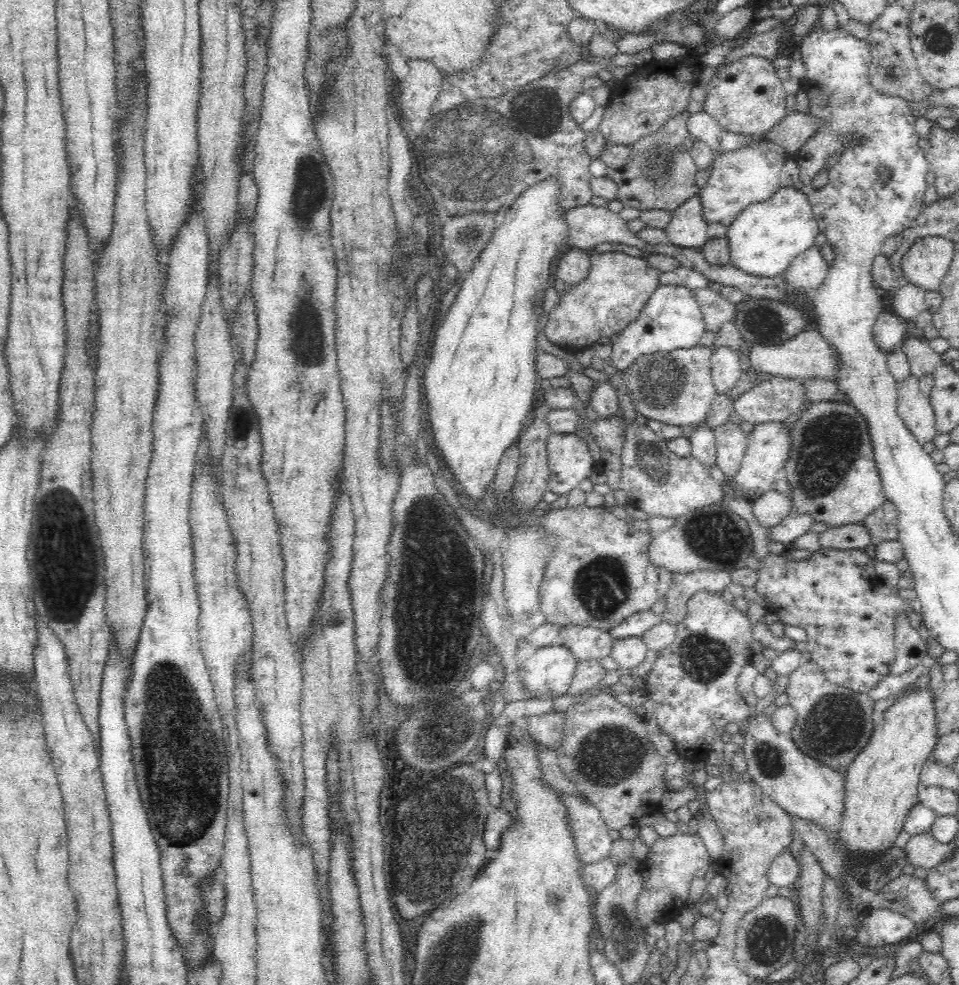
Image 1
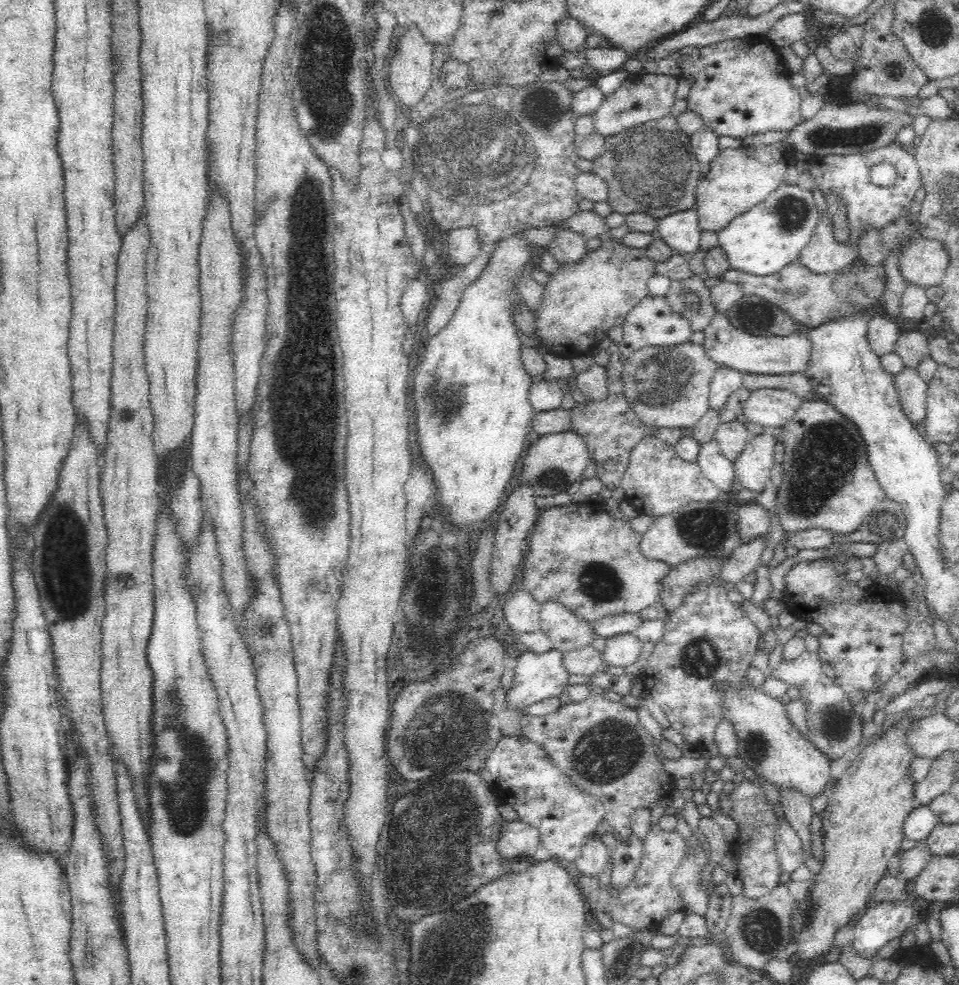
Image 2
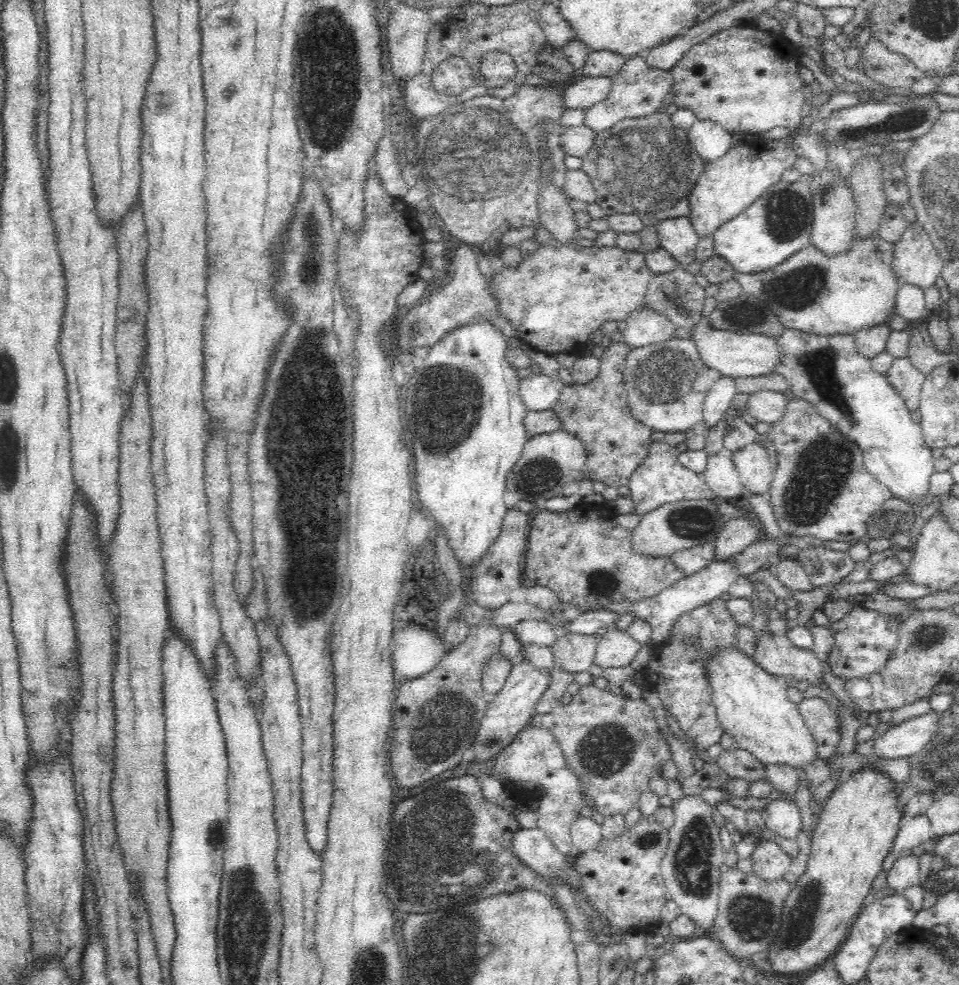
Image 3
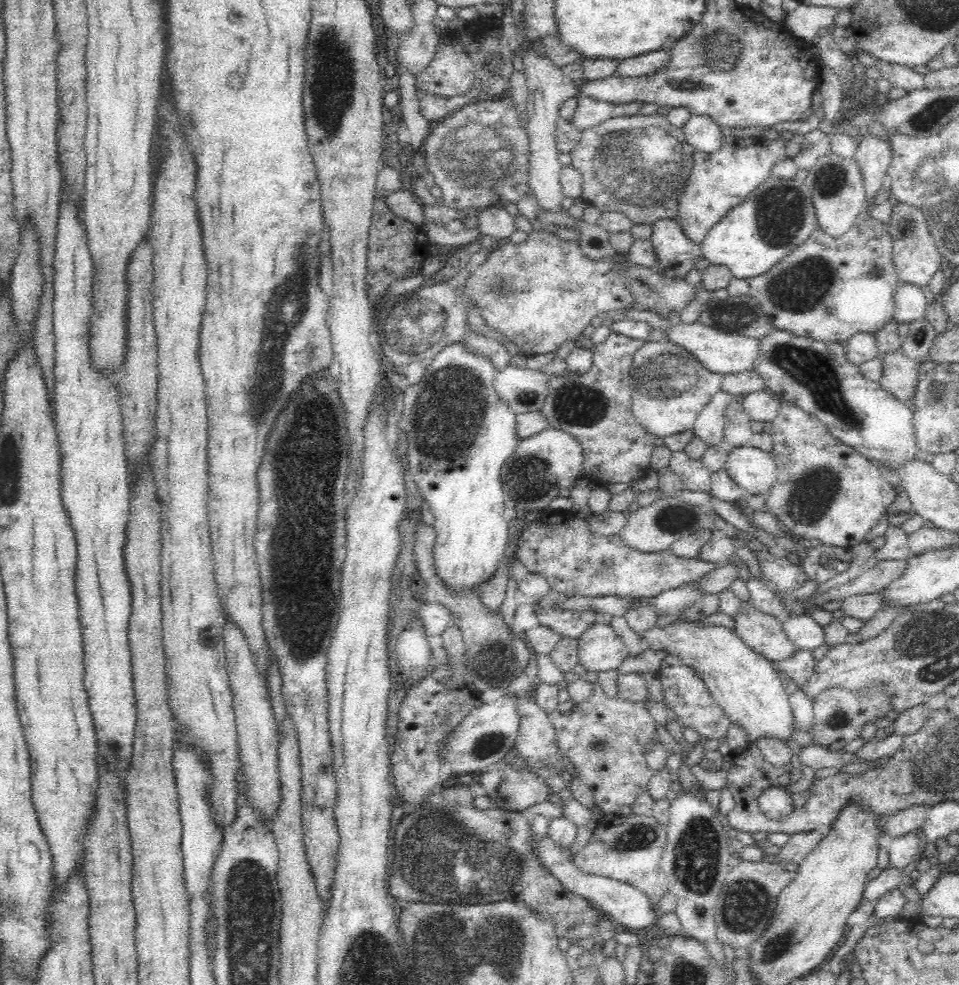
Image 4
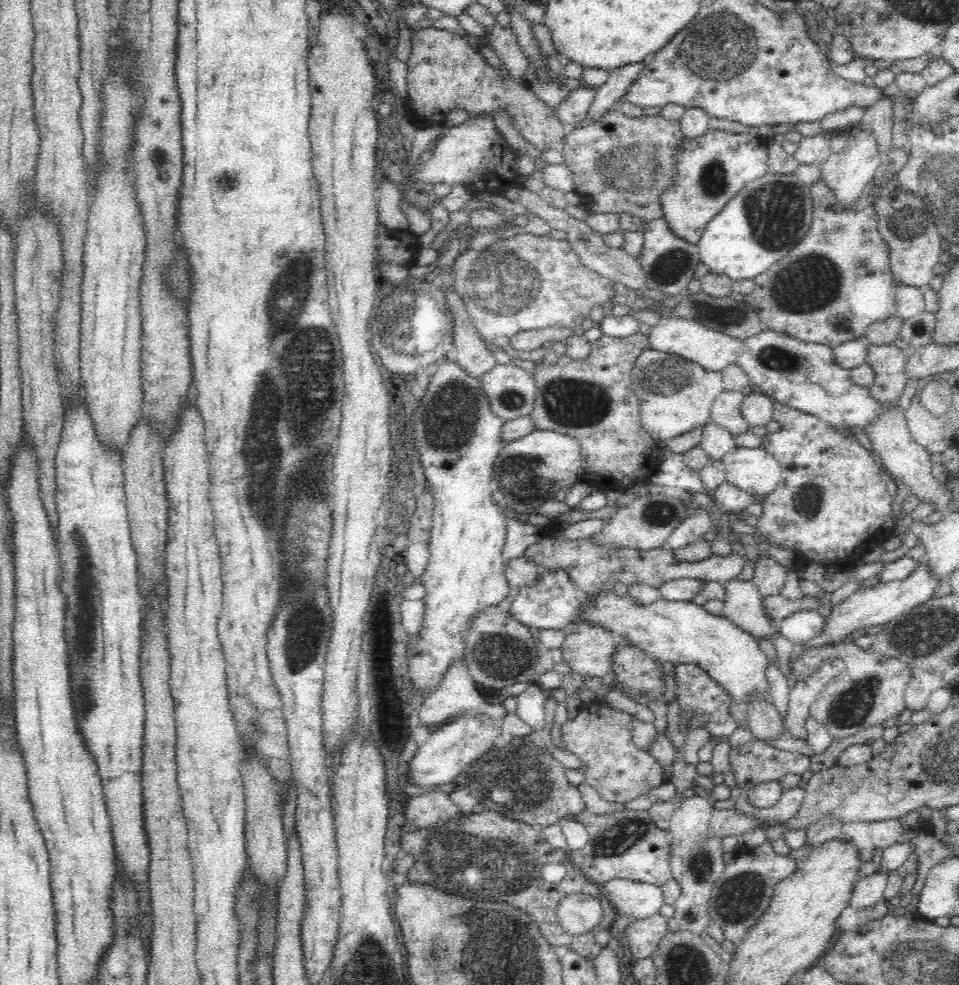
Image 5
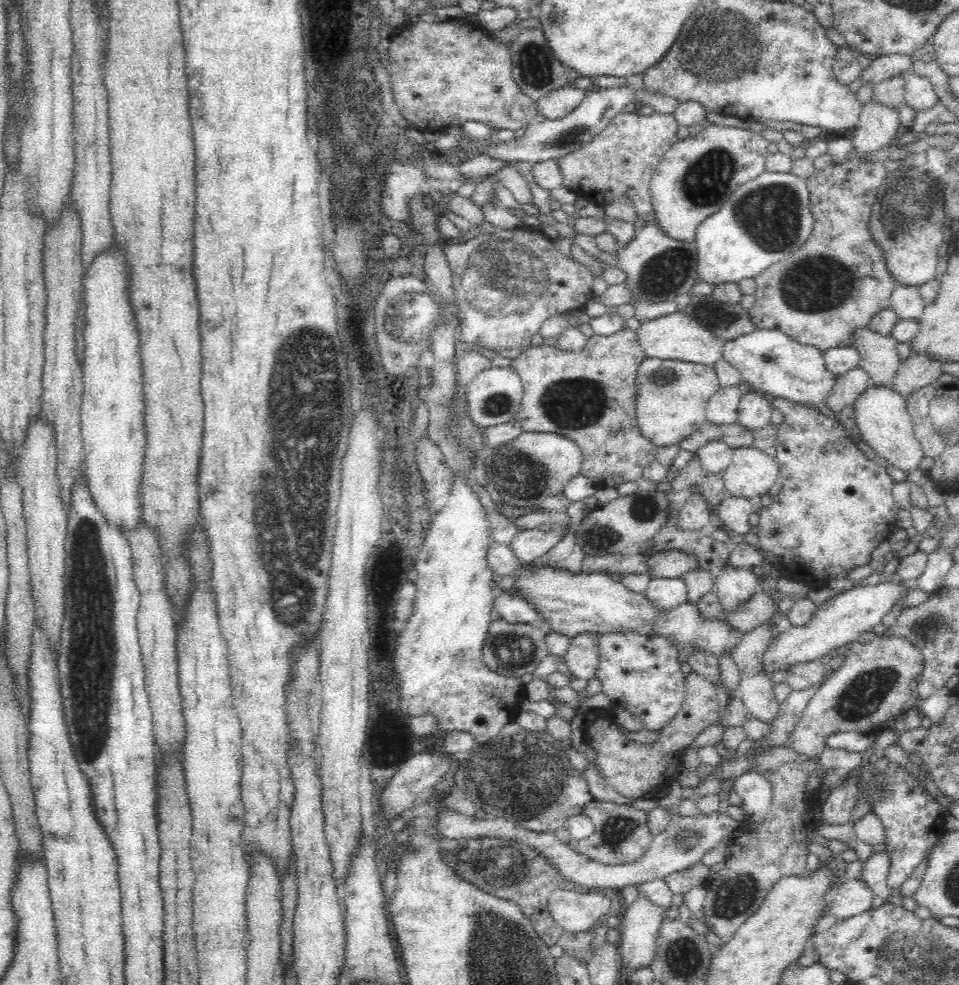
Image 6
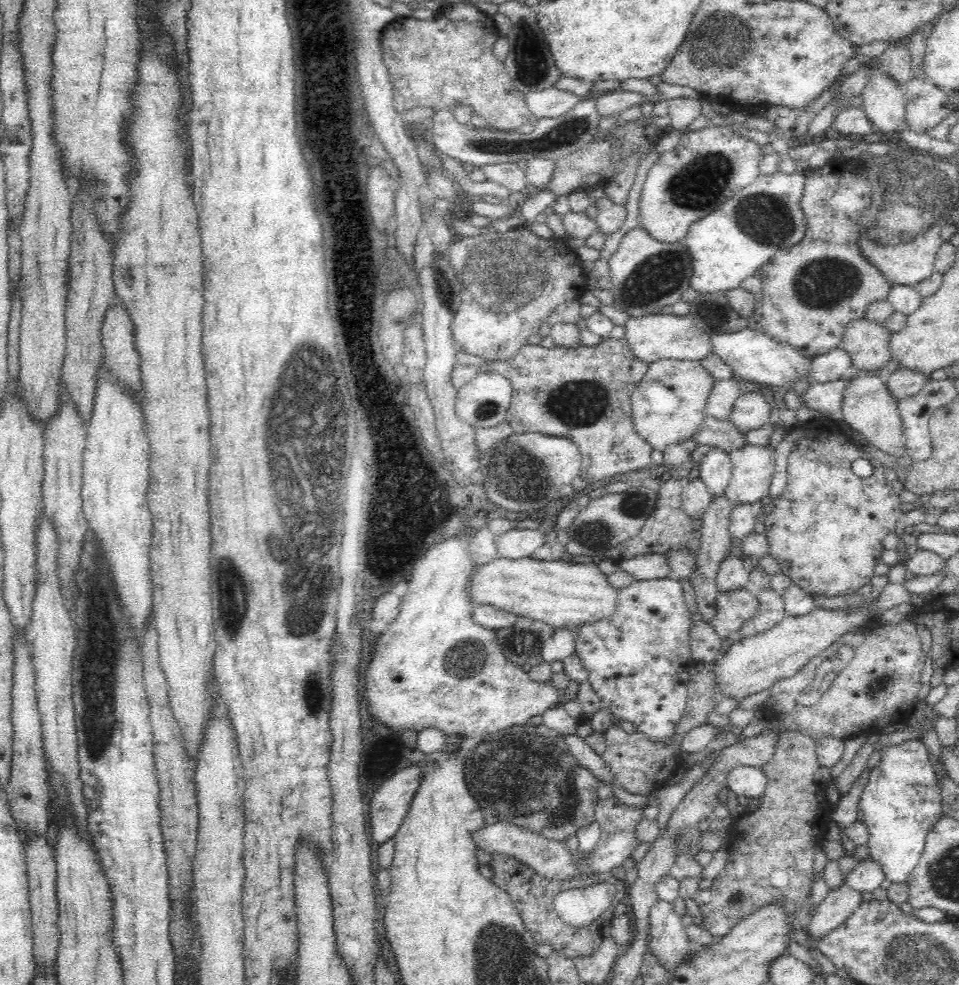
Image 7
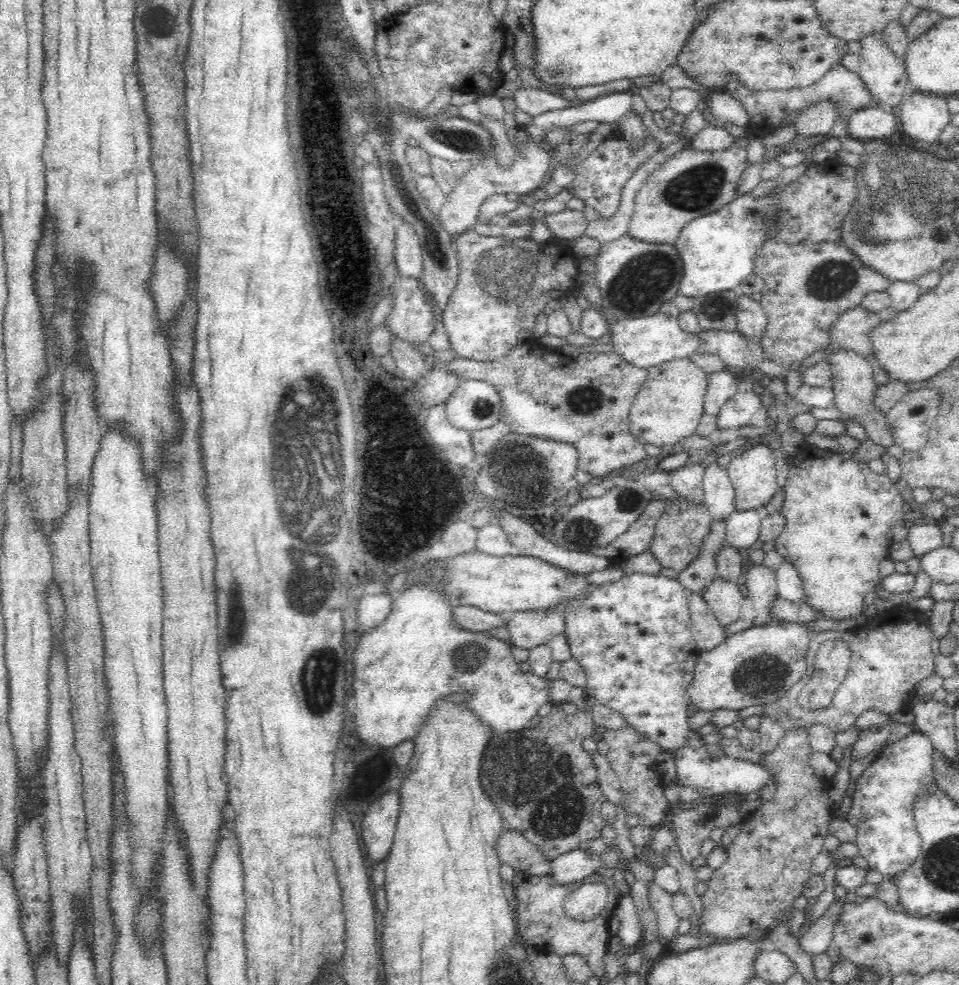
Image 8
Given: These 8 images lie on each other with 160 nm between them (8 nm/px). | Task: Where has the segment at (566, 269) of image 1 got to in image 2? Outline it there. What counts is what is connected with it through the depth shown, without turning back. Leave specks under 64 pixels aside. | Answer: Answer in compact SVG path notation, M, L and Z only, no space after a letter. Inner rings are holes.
M560 229L546 248L561 268L579 263L586 254L584 237L568 229Z

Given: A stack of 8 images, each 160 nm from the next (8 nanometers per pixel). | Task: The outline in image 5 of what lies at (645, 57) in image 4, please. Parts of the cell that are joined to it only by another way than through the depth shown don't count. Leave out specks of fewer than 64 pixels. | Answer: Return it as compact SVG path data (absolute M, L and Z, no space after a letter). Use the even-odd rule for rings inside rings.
M647 60L634 62L610 71L607 82L602 87L596 89L594 104L592 104L588 119L584 120L584 124L594 119L600 119L612 104L620 101L627 92L629 85L644 70L646 64Z

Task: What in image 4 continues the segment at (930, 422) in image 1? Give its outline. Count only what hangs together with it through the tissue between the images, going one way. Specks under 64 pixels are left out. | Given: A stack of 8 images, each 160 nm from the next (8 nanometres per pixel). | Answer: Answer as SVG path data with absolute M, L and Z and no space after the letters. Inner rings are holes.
M901 348L896 352L878 357L882 358L883 365L883 375L879 380L880 386L903 403L911 404L920 376L919 365L907 358Z

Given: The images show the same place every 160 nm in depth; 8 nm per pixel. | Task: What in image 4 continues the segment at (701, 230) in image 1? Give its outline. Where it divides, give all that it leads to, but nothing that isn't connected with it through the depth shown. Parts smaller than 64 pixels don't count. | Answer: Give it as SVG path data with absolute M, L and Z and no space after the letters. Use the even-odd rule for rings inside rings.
M661 219L651 224L651 241L657 254L657 265L653 269L666 278L682 278L694 268L694 260L701 258L701 245L692 242L675 219Z

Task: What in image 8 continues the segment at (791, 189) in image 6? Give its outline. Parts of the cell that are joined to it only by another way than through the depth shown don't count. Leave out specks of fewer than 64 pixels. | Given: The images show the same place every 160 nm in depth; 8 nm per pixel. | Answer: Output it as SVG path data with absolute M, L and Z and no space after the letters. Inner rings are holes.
M772 187L759 196L752 195L751 192L739 194L728 204L724 204L717 212L700 216L695 220L690 220L685 228L682 228L675 242L683 262L683 275L680 281L679 294L690 296L693 299L722 291L736 290L737 286L749 274L754 273L754 257L763 247L767 238L778 230L780 224L779 190Z

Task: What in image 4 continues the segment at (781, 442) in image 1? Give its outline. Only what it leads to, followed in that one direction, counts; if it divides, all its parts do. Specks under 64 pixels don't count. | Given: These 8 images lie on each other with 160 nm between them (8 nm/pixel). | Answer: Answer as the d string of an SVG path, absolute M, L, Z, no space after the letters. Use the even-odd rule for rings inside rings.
M746 444L730 448L726 460L728 474L748 495L768 496L777 478L777 466L770 452Z

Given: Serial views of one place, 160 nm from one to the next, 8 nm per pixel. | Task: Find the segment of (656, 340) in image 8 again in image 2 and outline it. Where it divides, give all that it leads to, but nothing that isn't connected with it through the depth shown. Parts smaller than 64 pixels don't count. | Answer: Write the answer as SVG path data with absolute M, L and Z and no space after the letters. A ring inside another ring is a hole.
M717 312L703 331L705 339L702 345L708 358L717 365L728 366L740 372L754 374L804 373L810 365L810 358L812 358L809 336L798 330L788 336L754 336L736 328L726 313Z

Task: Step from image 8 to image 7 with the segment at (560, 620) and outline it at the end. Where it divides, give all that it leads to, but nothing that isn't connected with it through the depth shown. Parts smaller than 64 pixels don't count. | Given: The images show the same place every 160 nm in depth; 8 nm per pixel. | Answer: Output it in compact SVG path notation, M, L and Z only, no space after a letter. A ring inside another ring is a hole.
M522 617L509 628L497 629L496 643L506 660L522 666L530 657L541 654L543 642L552 636L552 632L546 624Z

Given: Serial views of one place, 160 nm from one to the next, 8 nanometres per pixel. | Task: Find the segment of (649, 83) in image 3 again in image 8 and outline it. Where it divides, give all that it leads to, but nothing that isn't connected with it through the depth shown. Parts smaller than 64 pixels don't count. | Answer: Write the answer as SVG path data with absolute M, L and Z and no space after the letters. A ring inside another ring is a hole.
M520 88L514 94L513 100L518 109L533 118L546 112L556 112L571 107L570 101L562 98L562 95L551 90L536 90L536 88Z

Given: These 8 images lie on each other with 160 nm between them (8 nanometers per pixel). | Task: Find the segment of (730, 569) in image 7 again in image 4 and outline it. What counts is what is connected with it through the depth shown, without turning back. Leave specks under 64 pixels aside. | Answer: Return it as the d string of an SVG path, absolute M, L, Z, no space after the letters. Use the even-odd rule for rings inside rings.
M752 602L744 603L742 612L738 613L735 620L735 634L774 666L799 651L783 630L783 618L772 618L756 610Z

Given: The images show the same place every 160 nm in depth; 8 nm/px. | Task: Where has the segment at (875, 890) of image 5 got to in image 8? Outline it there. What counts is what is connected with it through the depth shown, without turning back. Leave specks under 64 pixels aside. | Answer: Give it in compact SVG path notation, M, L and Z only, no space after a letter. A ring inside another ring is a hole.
M835 897L833 903L825 912L806 930L799 945L804 951L812 955L822 954L831 945L835 924L839 921L842 914L842 907L846 904Z

